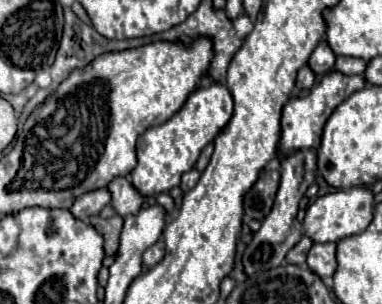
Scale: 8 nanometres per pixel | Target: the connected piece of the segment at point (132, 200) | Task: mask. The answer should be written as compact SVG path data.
M117 177L117 179L113 179L111 183L109 183L109 189L111 189L111 195L113 195L113 201L111 201L111 205L115 207L115 211L119 213L119 215L135 215L135 213L139 213L139 209L145 205L145 203L149 203L149 205L153 205L155 203L155 199L153 197L145 197L143 193L139 193L135 187L133 187L133 183L129 181L129 177Z

